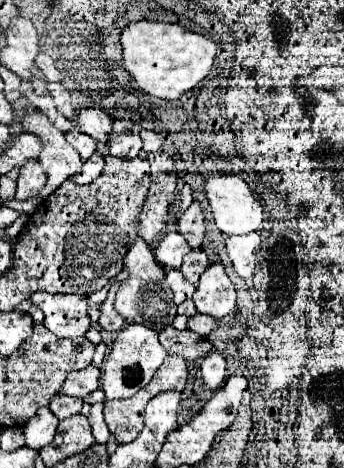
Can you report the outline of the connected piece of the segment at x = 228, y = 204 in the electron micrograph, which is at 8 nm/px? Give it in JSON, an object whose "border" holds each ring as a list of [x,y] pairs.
{"border":[[[224,174],[224,176],[212,176],[206,180],[204,196],[210,202],[212,218],[216,222],[216,228],[222,234],[248,234],[262,228],[264,212],[260,202],[256,200],[254,192],[250,190],[248,182],[240,174]]]}

